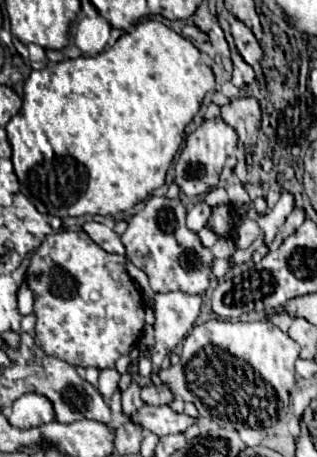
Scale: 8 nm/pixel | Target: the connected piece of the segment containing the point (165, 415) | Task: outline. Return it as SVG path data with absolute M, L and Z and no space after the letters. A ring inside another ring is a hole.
M145 403L139 411L135 411L135 415L131 415L131 421L141 425L143 429L153 431L159 437L169 435L169 433L183 433L189 425L197 423L195 419L183 413L175 413L169 405L151 407L149 403Z

